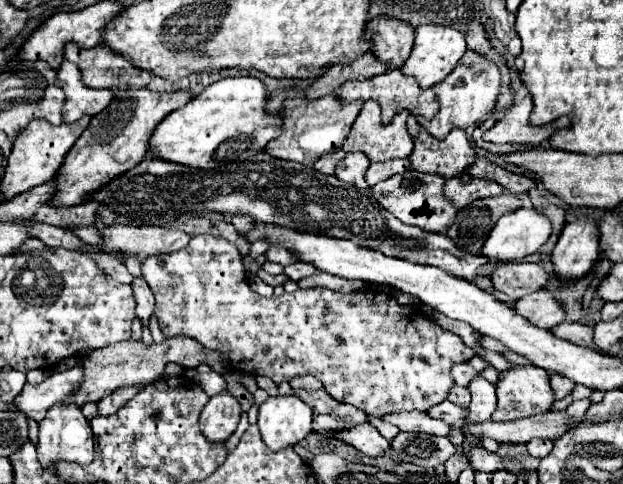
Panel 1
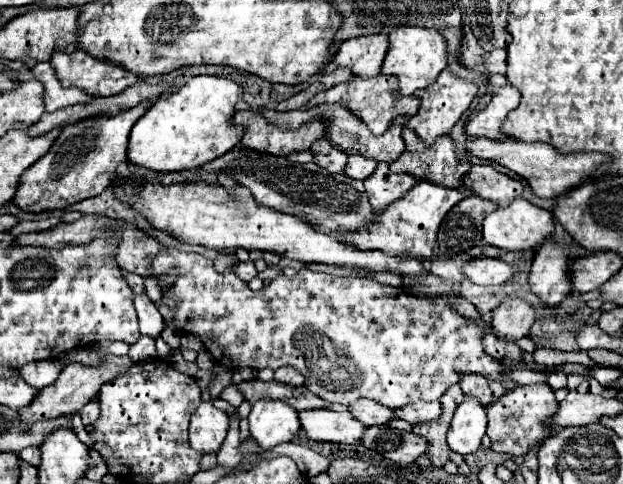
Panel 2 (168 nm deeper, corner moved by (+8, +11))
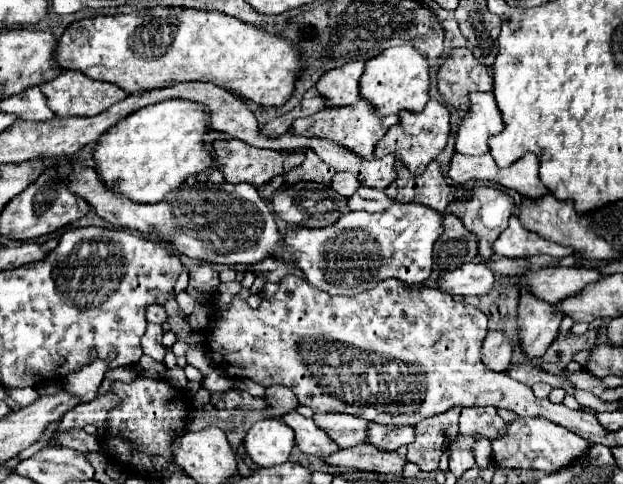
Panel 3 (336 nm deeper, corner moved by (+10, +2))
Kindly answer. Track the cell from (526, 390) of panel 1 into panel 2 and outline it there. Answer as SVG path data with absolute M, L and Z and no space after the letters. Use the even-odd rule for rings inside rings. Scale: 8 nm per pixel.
M547 383L517 385L513 389L507 389L491 405L485 405L485 413L489 417L487 435L491 439L491 449L497 453L507 453L509 457L525 455L531 445L541 443L549 435L547 419L555 411L557 411L557 399L553 397L553 389Z

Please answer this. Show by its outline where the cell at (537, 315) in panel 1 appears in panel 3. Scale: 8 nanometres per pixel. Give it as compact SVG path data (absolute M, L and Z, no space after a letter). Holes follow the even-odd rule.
M497 330L487 332L487 338L481 348L481 362L489 370L505 372L509 368L511 354L513 354L513 346L505 332L497 332Z

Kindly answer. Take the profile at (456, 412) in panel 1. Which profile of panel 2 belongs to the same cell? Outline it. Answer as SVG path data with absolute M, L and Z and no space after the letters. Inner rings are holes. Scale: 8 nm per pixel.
M415 401L415 403L409 403L409 405L401 407L395 415L399 419L405 419L407 423L415 425L415 423L423 423L423 421L433 421L435 417L439 417L441 409L443 407L441 407L439 401L435 401L435 403L431 403L431 401Z

